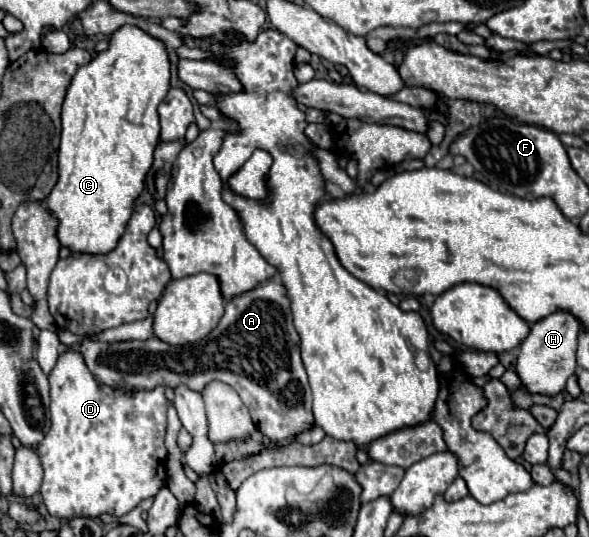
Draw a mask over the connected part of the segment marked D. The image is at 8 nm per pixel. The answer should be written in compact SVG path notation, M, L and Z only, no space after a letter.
M67 349L65 353L59 355L57 365L49 373L49 385L51 385L51 429L39 443L39 459L45 471L41 495L47 505L47 511L57 519L97 517L101 513L125 515L143 499L155 497L167 481L165 389L157 387L153 391L125 393L101 387L89 373L81 353L77 353L75 349Z

